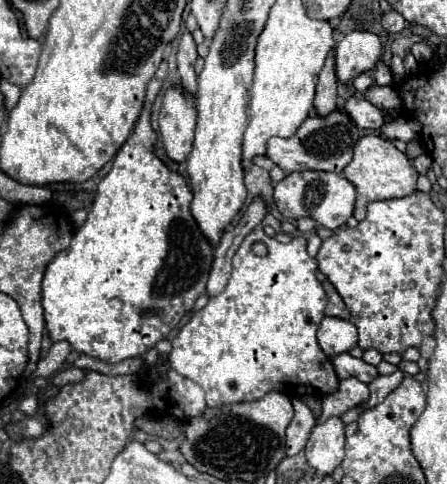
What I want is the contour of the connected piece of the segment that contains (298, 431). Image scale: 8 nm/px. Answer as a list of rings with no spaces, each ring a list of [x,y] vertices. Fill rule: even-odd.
[[[293,399],[293,407],[295,407],[295,417],[287,427],[287,455],[297,455],[305,447],[311,429],[315,427],[315,417],[303,401]]]

